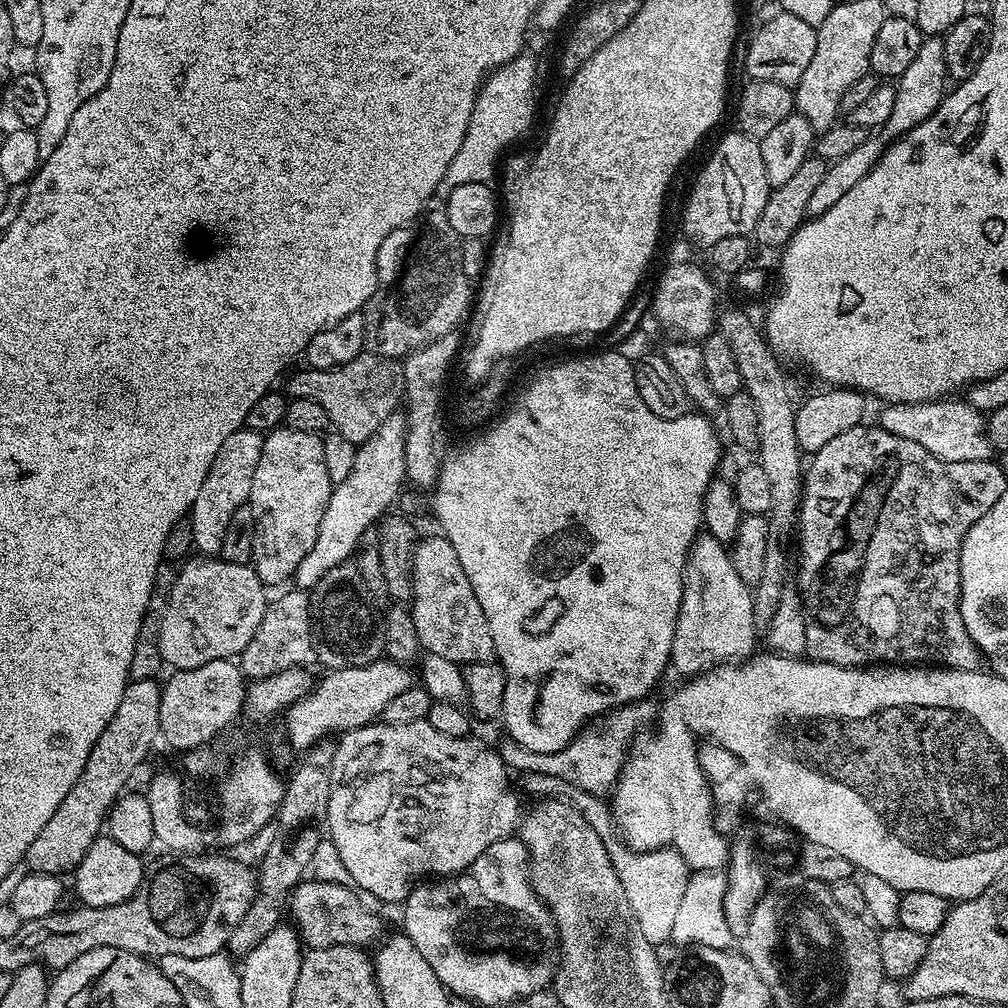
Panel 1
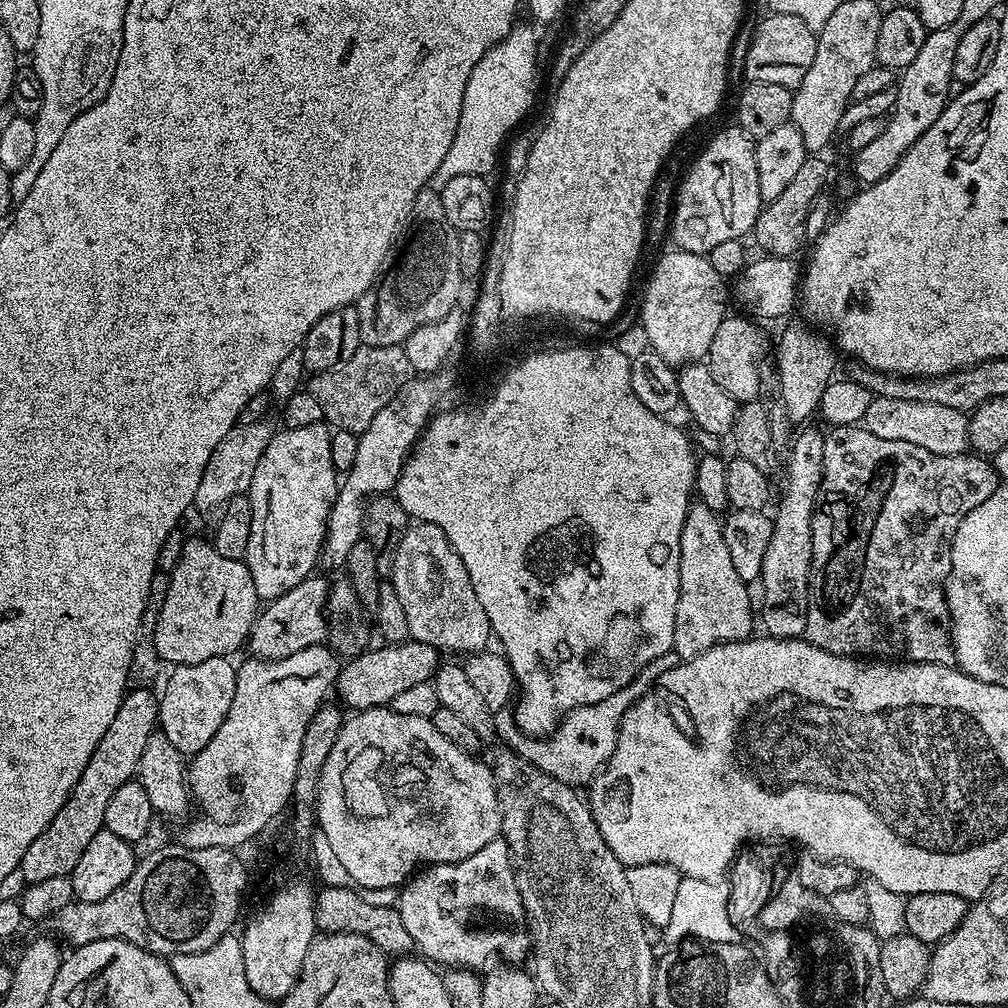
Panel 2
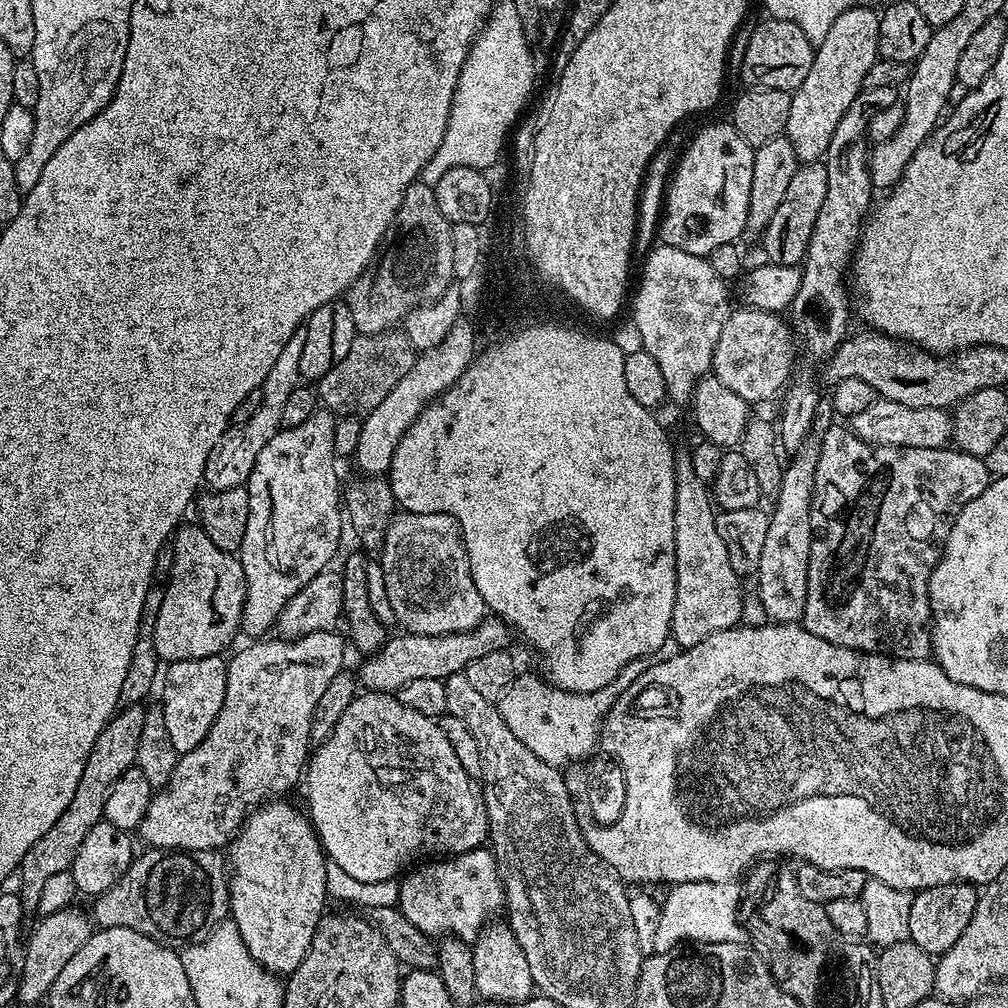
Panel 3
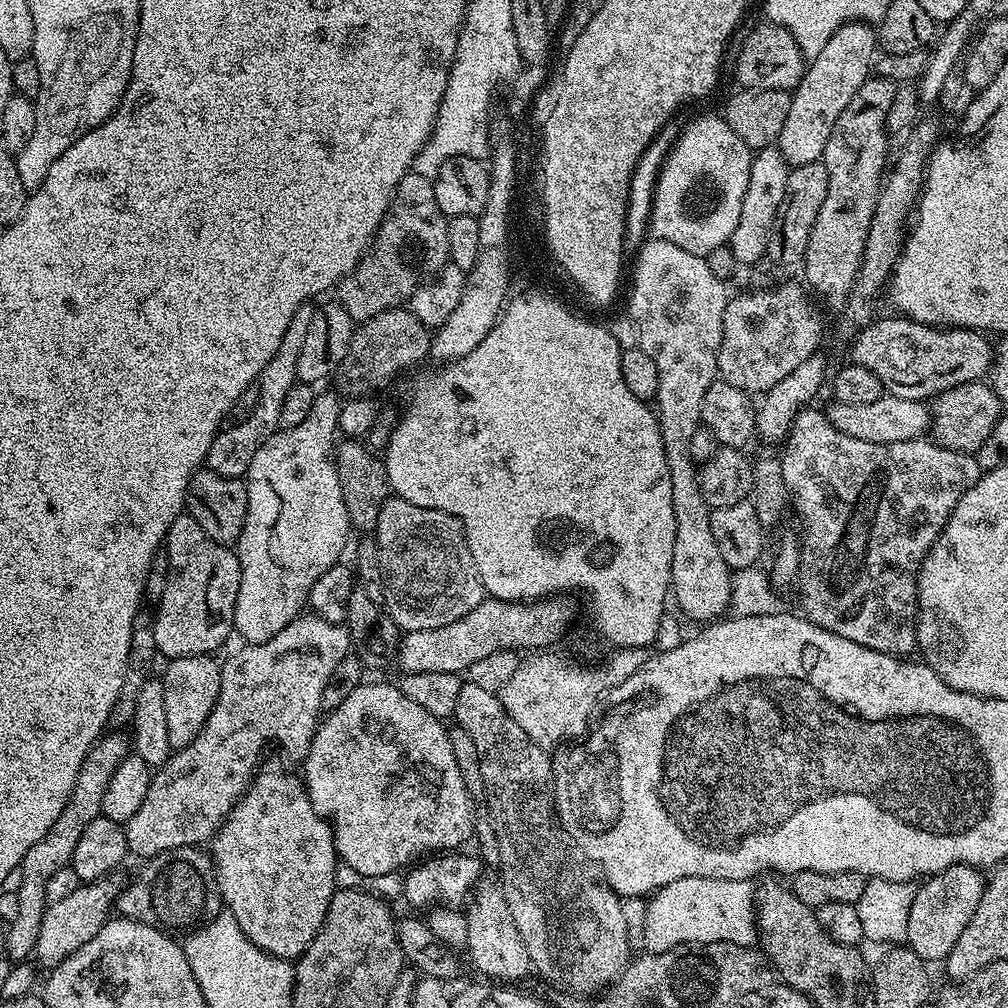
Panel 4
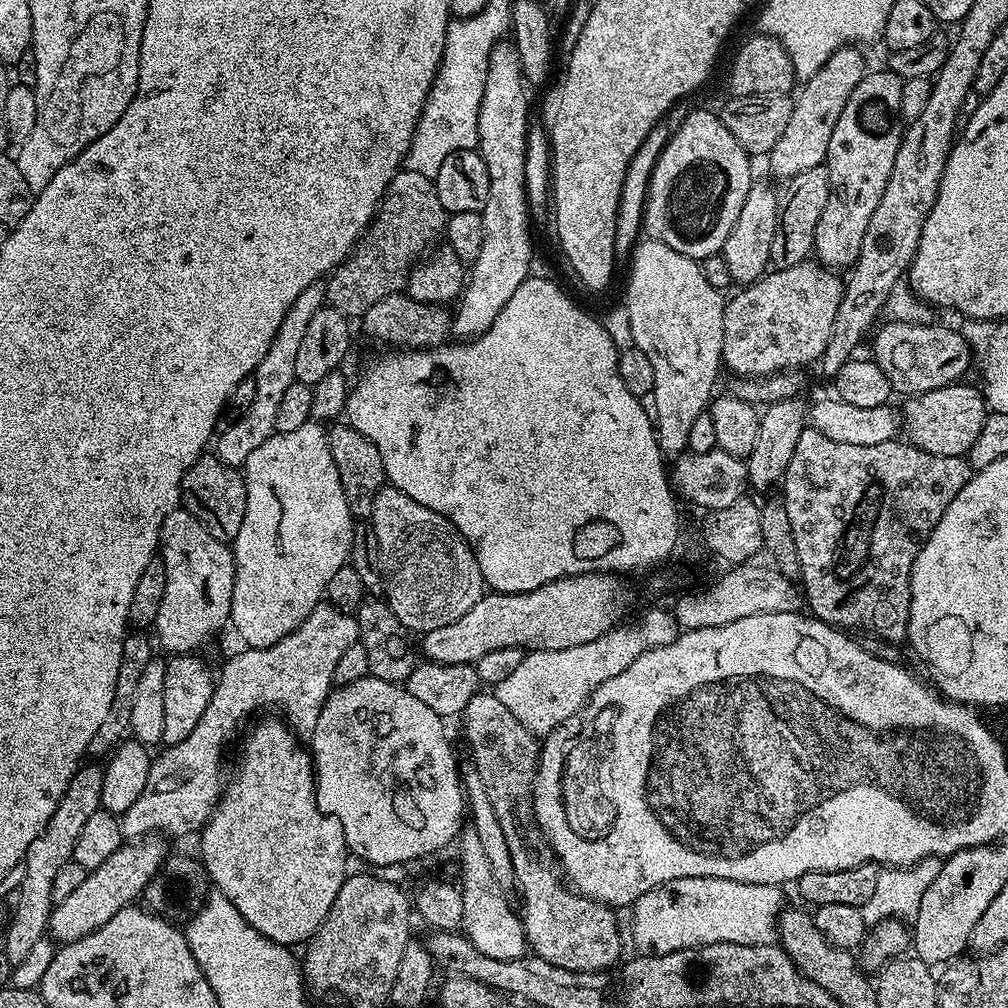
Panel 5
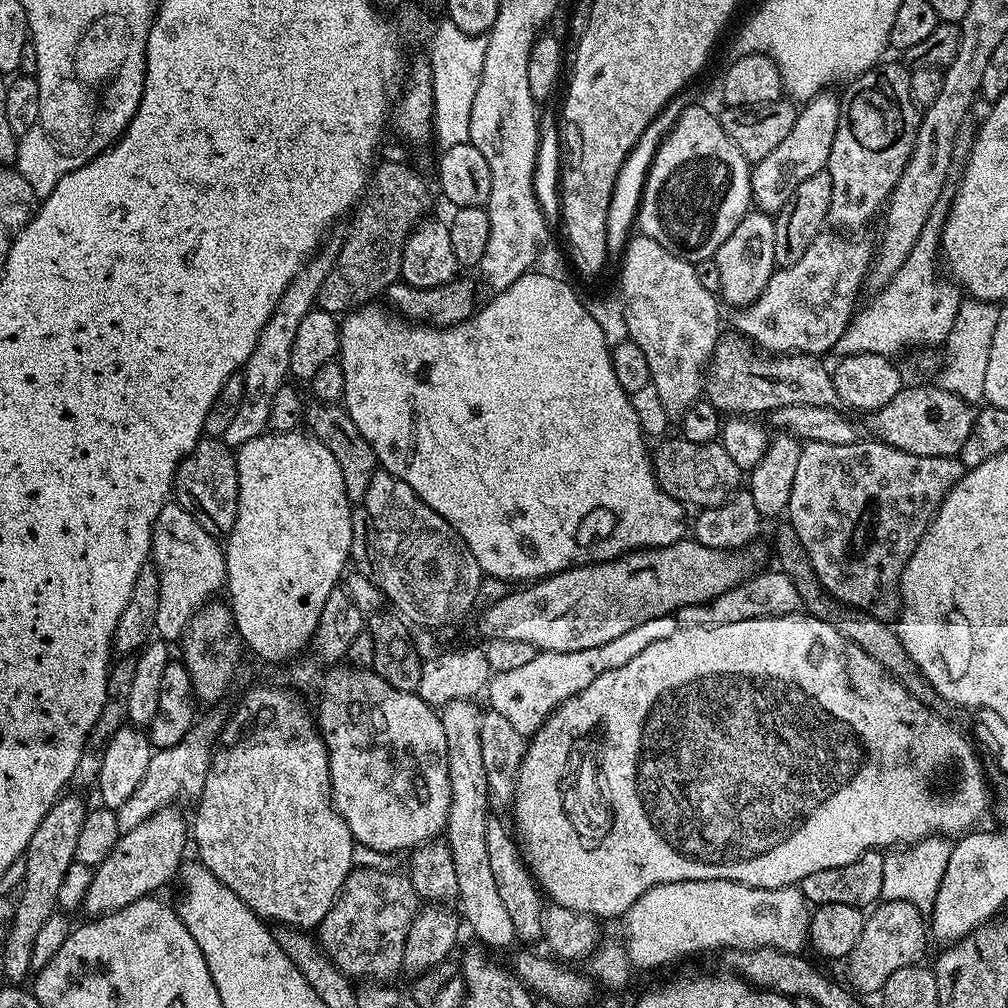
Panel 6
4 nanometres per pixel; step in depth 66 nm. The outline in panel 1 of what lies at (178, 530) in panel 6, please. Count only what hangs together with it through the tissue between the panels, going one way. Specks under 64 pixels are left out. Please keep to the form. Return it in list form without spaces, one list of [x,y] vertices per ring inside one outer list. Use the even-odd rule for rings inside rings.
[[[203,554],[188,558],[179,565],[176,581],[168,593],[168,604],[164,608],[164,617],[160,623],[160,658],[169,669],[179,670],[206,666],[206,662],[231,660],[239,657],[250,638],[254,638],[258,625],[262,623],[265,610],[268,609],[269,597],[264,597],[266,586],[258,578],[251,564],[235,564],[216,556]]]

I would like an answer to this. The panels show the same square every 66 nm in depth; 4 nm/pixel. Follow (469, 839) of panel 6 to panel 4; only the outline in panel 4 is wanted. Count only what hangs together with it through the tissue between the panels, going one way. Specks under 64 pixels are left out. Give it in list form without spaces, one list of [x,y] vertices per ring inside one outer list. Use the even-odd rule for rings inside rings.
[[[477,887],[473,891],[467,905],[469,908],[466,908],[468,917],[466,955],[484,975],[481,977],[492,982],[516,982],[512,980],[520,980],[527,972],[533,971],[530,954],[526,954],[526,942],[522,942],[522,933],[518,931],[518,925],[514,922],[514,914],[510,914],[510,906],[506,906],[506,898],[501,888],[484,887]]]

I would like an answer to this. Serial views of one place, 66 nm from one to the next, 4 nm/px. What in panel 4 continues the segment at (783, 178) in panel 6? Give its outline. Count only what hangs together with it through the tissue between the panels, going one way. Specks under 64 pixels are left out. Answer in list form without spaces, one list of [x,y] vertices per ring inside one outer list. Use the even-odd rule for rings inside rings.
[[[857,22],[843,24],[832,35],[830,42],[826,42],[826,46],[822,46],[822,50],[811,57],[802,82],[792,92],[790,111],[786,114],[778,141],[779,152],[789,166],[797,168],[823,157],[826,142],[830,142],[830,134],[834,134],[834,122],[838,122],[838,114],[850,106],[850,98],[854,98],[854,94],[858,94],[861,86],[870,79],[877,52],[877,29],[873,25]]]

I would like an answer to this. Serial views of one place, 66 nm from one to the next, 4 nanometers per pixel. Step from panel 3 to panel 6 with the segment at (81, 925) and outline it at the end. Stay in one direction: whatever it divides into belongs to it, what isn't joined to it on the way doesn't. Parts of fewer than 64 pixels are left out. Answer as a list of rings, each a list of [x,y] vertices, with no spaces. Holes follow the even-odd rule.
[[[179,807],[163,808],[146,822],[134,826],[134,830],[121,832],[114,850],[96,867],[92,874],[90,890],[86,890],[82,901],[85,917],[95,918],[122,910],[130,902],[138,902],[144,896],[159,893],[159,888],[168,879],[175,877],[185,859],[184,847],[190,844],[190,824],[179,812]]]

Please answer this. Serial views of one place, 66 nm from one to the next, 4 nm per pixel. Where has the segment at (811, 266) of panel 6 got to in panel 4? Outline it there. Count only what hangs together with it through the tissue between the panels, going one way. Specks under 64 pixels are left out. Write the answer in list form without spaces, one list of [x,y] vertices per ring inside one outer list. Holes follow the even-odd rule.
[[[784,284],[777,292],[748,292],[745,296],[733,295],[729,299],[722,326],[722,342],[718,350],[716,370],[719,379],[730,382],[730,386],[743,392],[763,394],[778,386],[778,382],[782,382],[786,374],[794,374],[794,370],[798,370],[802,362],[817,355],[819,348],[816,347],[824,336],[824,324],[820,321],[819,314],[812,309],[813,301],[806,295],[805,289],[797,284]]]

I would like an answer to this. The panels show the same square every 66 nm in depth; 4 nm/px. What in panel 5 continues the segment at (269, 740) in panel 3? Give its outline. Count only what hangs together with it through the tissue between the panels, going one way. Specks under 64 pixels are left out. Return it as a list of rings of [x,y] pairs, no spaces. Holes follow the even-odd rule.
[[[321,602],[289,636],[282,638],[274,646],[245,647],[244,652],[234,653],[225,662],[224,669],[215,677],[210,706],[206,706],[198,726],[194,726],[194,731],[188,737],[182,738],[182,742],[167,745],[163,749],[165,752],[153,759],[142,794],[138,794],[138,799],[134,802],[134,806],[130,806],[130,810],[119,813],[120,829],[125,841],[135,842],[153,834],[163,834],[165,837],[188,836],[191,832],[196,834],[203,829],[211,818],[226,784],[224,747],[235,738],[240,723],[247,716],[252,716],[263,708],[277,708],[281,712],[279,715],[297,737],[311,738],[314,726],[318,726],[318,714],[322,714],[322,706],[334,687],[332,683],[334,665],[338,663],[338,658],[342,658],[346,646],[357,643],[359,638],[360,627],[351,611],[341,610],[331,602]]]

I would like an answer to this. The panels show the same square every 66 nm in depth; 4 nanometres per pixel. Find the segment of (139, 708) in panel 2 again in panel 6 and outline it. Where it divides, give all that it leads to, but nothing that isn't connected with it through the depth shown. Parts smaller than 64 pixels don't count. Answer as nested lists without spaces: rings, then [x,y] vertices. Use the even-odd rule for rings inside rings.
[[[61,795],[56,805],[48,811],[46,818],[38,822],[34,838],[30,838],[23,856],[26,858],[26,874],[15,897],[16,913],[9,928],[9,936],[2,945],[2,959],[6,962],[6,977],[12,982],[29,979],[30,954],[34,954],[34,938],[40,933],[46,918],[58,908],[58,886],[66,878],[66,870],[74,863],[74,846],[78,843],[78,833],[89,809],[80,796]]]

